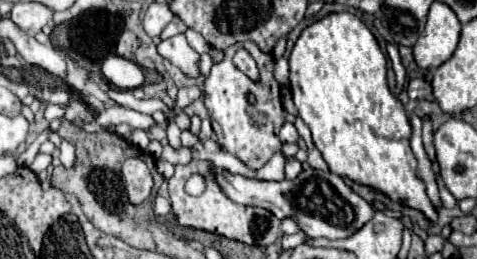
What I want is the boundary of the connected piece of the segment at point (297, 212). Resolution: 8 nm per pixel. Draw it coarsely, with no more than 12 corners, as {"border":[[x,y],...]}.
{"border":[[221,171],[241,205],[291,217],[311,237],[349,237],[373,207],[339,175],[295,181]]}

